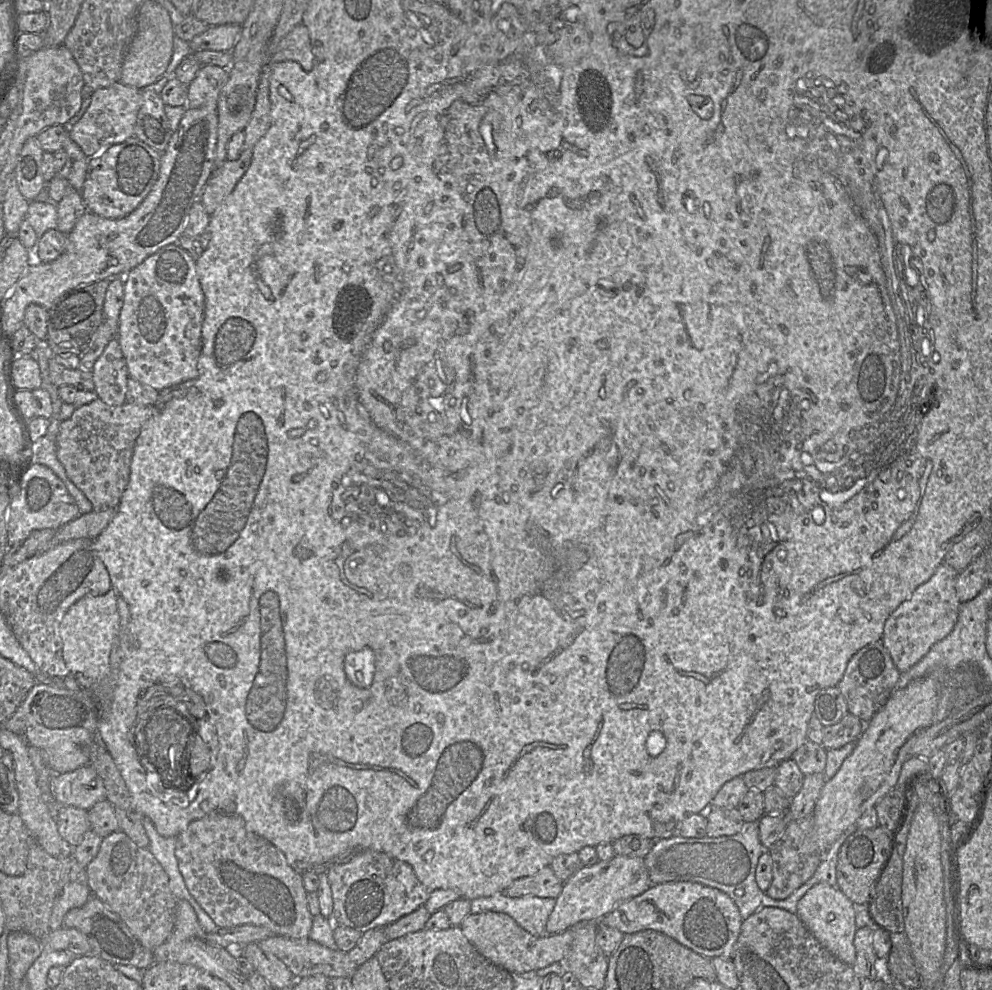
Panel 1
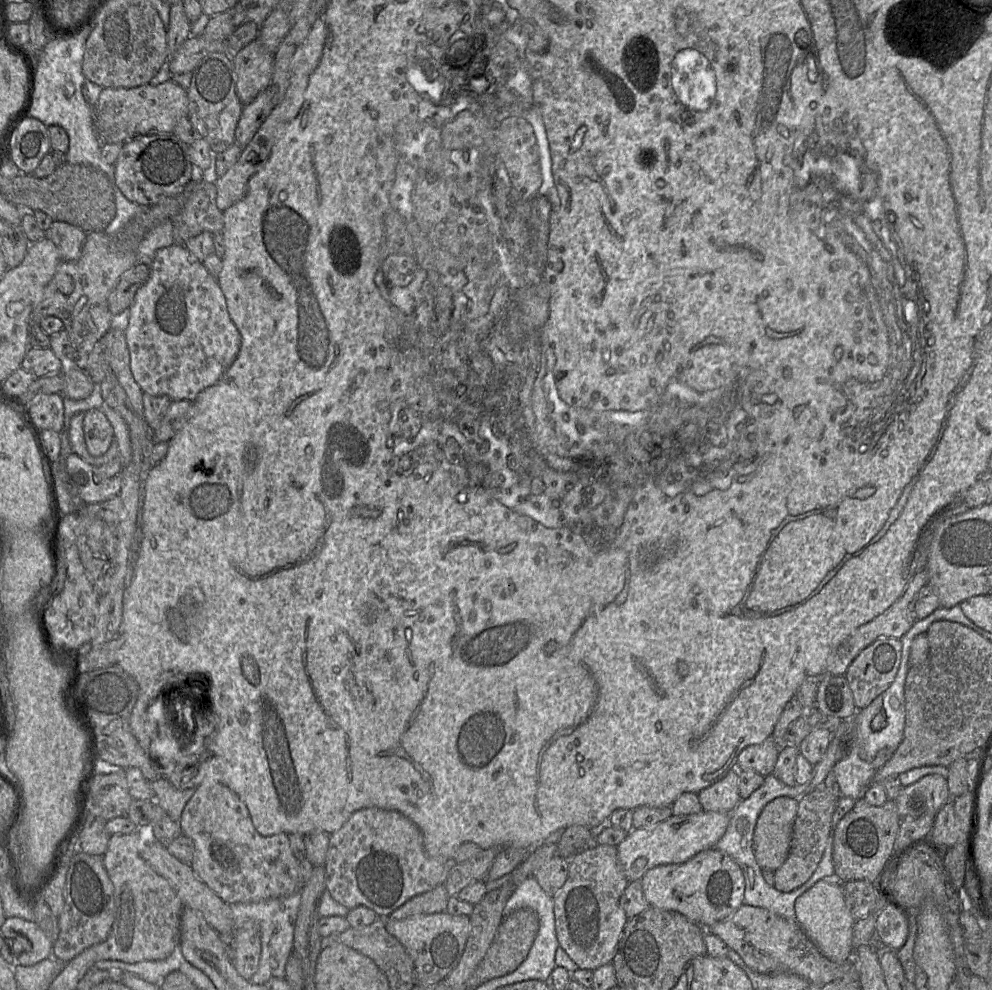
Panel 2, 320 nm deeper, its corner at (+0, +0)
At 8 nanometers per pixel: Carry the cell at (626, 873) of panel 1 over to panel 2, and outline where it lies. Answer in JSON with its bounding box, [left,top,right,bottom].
[617,812,730,882]

